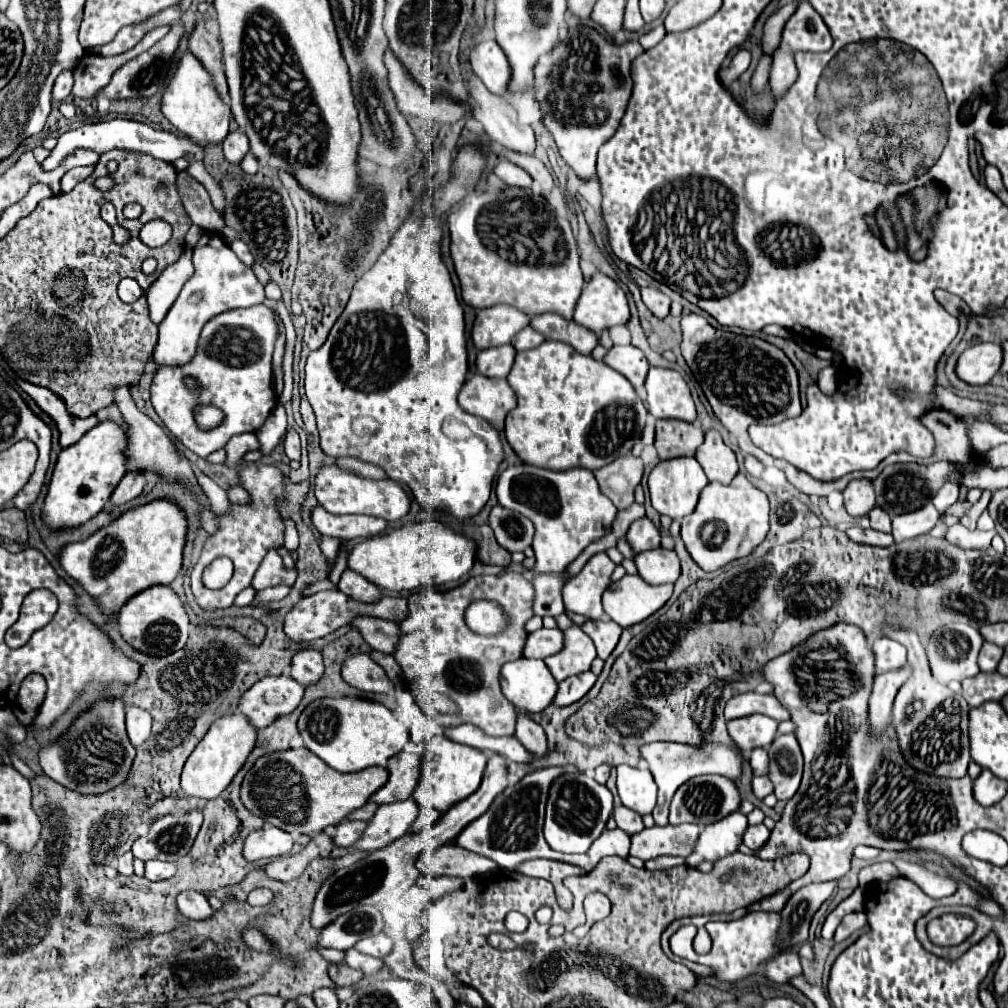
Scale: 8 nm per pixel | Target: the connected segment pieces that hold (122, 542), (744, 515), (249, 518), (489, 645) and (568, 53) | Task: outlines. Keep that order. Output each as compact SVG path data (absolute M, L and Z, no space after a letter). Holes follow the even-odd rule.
M154 500L128 510L88 540L64 546L60 566L90 594L102 614L114 616L132 596L156 584L168 586L178 576L184 538L186 518L180 508L168 500Z
M736 474L728 486L718 484L718 482L710 482L702 490L696 510L680 520L680 524L682 524L680 536L684 540L684 546L690 554L690 558L704 572L714 572L736 558L748 556L766 538L768 528L770 528L768 512L770 512L770 506L768 506L766 494L762 490L758 490L744 474ZM706 524L722 524L726 528L722 544L712 546L712 538L710 540L702 538L702 528Z
M258 464L258 466L242 468L238 472L238 476L240 476L242 488L250 494L250 504L232 504L226 514L222 514L222 516L216 514L218 530L204 542L200 558L194 564L192 574L190 574L192 594L194 594L196 604L202 610L228 608L234 602L234 598L238 596L238 592L242 592L244 588L250 586L252 576L258 570L258 566L260 566L262 558L266 556L266 552L270 548L280 548L284 544L286 526L284 526L284 520L282 520L282 514L280 514L280 502L286 498L286 492L284 492L284 474L282 474L282 470L274 464ZM220 556L228 556L234 562L234 576L224 588L208 590L200 584L202 570L212 560L216 560Z
M502 572L498 576L472 576L464 584L460 584L452 590L440 592L440 590L426 588L426 590L416 592L408 598L408 618L400 624L402 638L398 642L398 654L394 654L394 658L402 666L404 678L408 680L408 684L432 682L432 690L448 694L460 708L460 712L454 716L438 714L434 718L436 726L450 728L450 726L470 722L470 724L478 726L488 736L512 736L514 734L516 708L510 706L506 702L504 694L500 692L500 668L504 662L516 660L522 656L522 646L528 636L524 632L524 622L528 618L532 618L530 598L532 598L532 586L530 586L530 582L526 582L526 578L520 572ZM476 600L492 600L492 602L500 604L502 610L510 616L510 626L496 636L482 636L482 634L472 632L464 622L464 612Z
M588 26L572 28L570 42L552 50L558 64L552 70L550 84L536 88L536 100L542 106L544 124L552 132L562 158L584 180L596 178L596 152L616 132L626 112L634 86L630 66L643 52L636 40L616 46Z

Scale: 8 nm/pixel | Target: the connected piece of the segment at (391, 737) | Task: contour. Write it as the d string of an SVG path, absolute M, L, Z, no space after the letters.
M362 698L316 700L310 706L306 706L306 710L300 714L298 730L304 738L304 746L338 772L358 772L358 770L364 770L370 766L386 766L388 758L396 756L410 738L404 724L398 722L396 716L386 706L382 706L380 702L370 702L370 700L362 700Z

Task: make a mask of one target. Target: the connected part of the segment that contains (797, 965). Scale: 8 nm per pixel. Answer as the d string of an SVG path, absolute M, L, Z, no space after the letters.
M748 912L744 918L734 922L708 922L704 928L712 938L712 950L708 954L696 954L692 948L692 940L696 936L696 926L684 926L670 938L670 948L676 956L694 960L714 968L716 978L734 982L736 978L744 978L756 972L766 974L774 982L788 980L802 973L800 956L794 952L778 952L776 948L776 932L780 926L780 914L774 912Z

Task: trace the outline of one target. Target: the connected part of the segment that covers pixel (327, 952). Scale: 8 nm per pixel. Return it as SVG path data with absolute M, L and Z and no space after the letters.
M316 946L316 950L332 964L342 964L344 962L344 952L340 952L340 950L330 950L330 948L320 948L320 946Z

